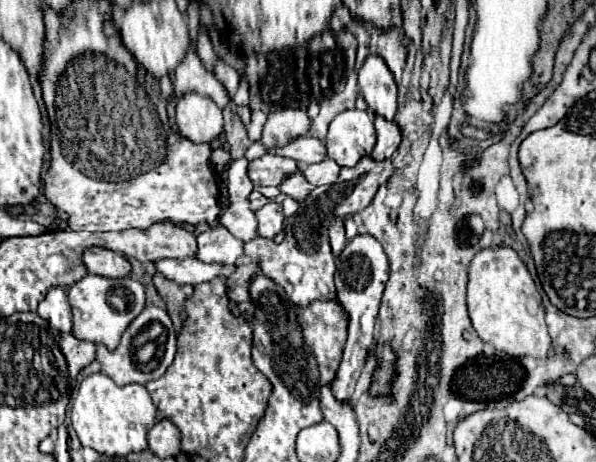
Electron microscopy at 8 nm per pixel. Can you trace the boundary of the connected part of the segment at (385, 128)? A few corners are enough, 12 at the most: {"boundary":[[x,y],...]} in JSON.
{"boundary":[[375,119],[375,161],[391,159],[401,141],[395,121]]}

